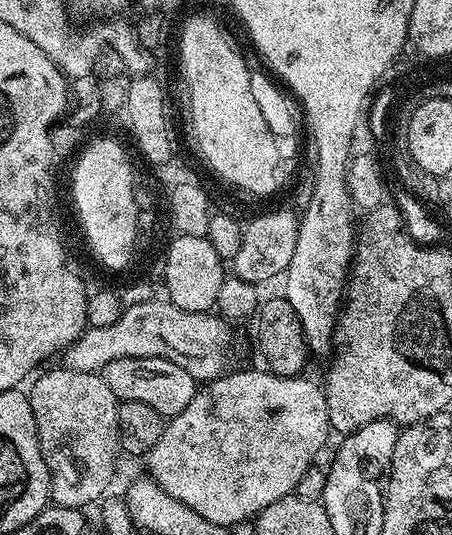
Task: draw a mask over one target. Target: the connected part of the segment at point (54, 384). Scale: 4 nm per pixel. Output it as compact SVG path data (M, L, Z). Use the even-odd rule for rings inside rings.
M67 366L59 367L52 368L49 372L41 371L31 381L32 389L27 389L26 395L34 414L40 449L46 458L52 479L51 503L62 508L84 510L87 509L87 504L95 505L109 491L108 483L116 472L116 455L121 455L122 452L118 434L118 401L103 375Z

